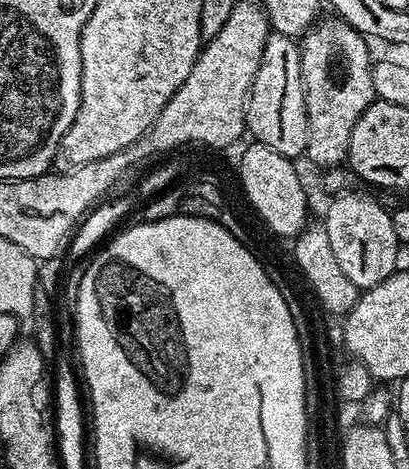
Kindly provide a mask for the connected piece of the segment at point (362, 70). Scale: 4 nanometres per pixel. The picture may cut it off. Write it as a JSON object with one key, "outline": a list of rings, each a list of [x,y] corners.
{"outline":[[[317,19],[316,23],[304,33],[302,37],[302,82],[304,83],[304,97],[306,98],[306,114],[308,115],[308,150],[306,160],[317,164],[320,170],[327,170],[343,165],[348,159],[350,134],[354,130],[354,122],[362,118],[365,110],[371,106],[374,99],[372,90],[372,66],[374,56],[368,53],[369,41],[361,36],[354,26],[345,20]]]}

